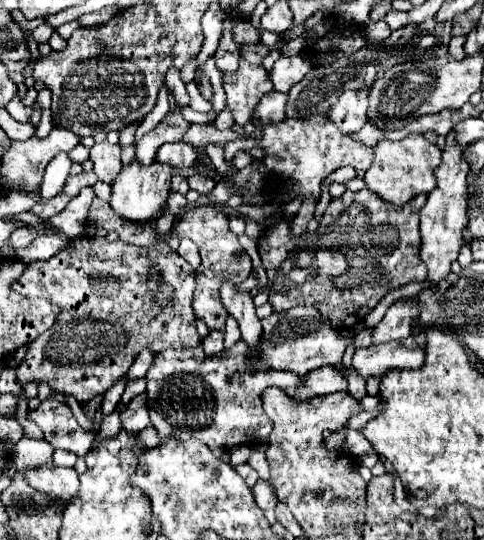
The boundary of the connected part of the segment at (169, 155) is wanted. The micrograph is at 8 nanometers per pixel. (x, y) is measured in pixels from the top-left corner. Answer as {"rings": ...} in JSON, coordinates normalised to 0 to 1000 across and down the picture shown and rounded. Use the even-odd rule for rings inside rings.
{"rings":[[[384,263],[339,267],[339,270],[331,270],[331,278],[322,285],[322,300],[347,304],[355,311],[393,311],[393,307],[401,307],[405,293],[409,293],[405,274]]]}

